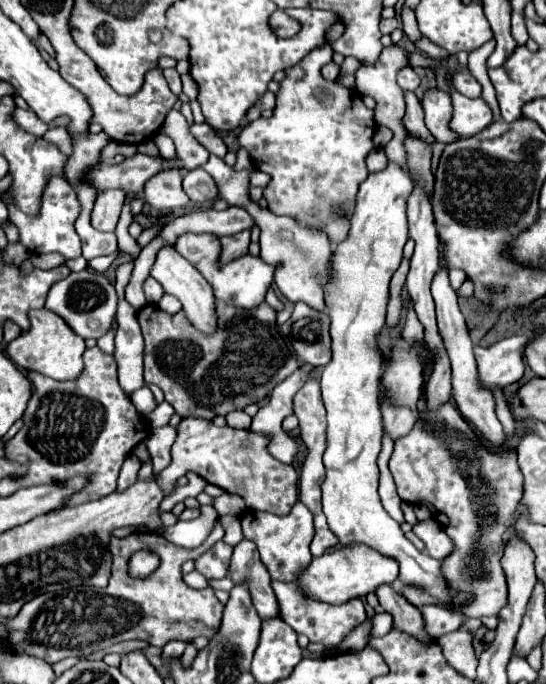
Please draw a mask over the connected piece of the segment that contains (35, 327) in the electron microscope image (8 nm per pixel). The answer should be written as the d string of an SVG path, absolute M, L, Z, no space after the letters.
M48 309L30 311L30 323L32 327L26 333L22 333L18 339L8 343L10 359L26 371L38 371L56 381L78 379L78 375L84 369L84 363L82 363L82 353L86 351L84 339L80 339L74 331L68 331L66 323L60 321L58 315L52 315L52 311Z

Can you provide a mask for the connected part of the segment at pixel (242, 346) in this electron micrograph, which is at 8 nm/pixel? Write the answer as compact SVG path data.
M216 299L218 325L212 335L204 335L202 331L198 331L186 319L184 311L170 315L156 305L146 305L138 309L136 317L140 321L144 343L146 343L144 379L146 383L154 383L164 391L166 401L174 407L174 411L180 417L196 415L204 419L214 419L216 415L226 415L230 411L244 409L246 405L258 403L260 399L264 399L278 383L282 383L300 367L296 355L286 347L282 335L278 333L276 311L268 303L262 303L254 309L242 309Z

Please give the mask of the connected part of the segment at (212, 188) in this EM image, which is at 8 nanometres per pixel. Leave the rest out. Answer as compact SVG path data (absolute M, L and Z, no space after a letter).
M200 167L194 171L188 171L184 175L182 187L194 205L204 205L218 197L218 187L216 187L214 179Z

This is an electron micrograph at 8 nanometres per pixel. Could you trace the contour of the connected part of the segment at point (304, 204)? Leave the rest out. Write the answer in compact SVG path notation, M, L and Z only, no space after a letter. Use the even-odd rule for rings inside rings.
M330 45L318 47L318 51L308 55L304 63L298 63L296 67L288 69L286 79L280 83L282 87L278 91L274 115L270 119L260 119L244 125L240 129L238 139L240 139L240 145L258 163L256 169L270 175L270 181L264 187L264 199L268 203L268 209L274 215L288 215L310 229L324 231L330 243L338 245L348 237L356 191L358 191L358 185L368 177L366 155L374 149L372 137L378 125L374 121L374 111L370 111L362 103L360 93L354 93L342 87L340 83L330 83L320 75L322 65L326 65L332 59L332 53L334 51ZM338 209L344 211L340 217L336 217Z

